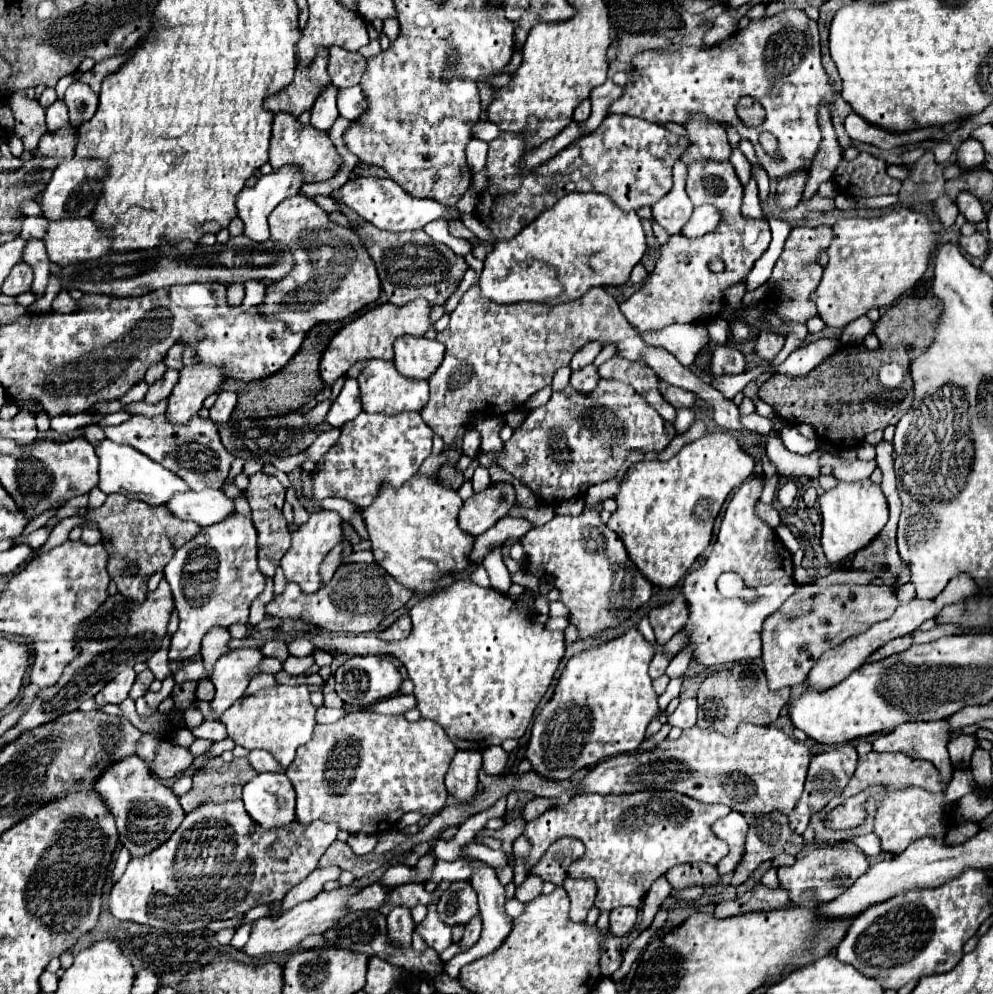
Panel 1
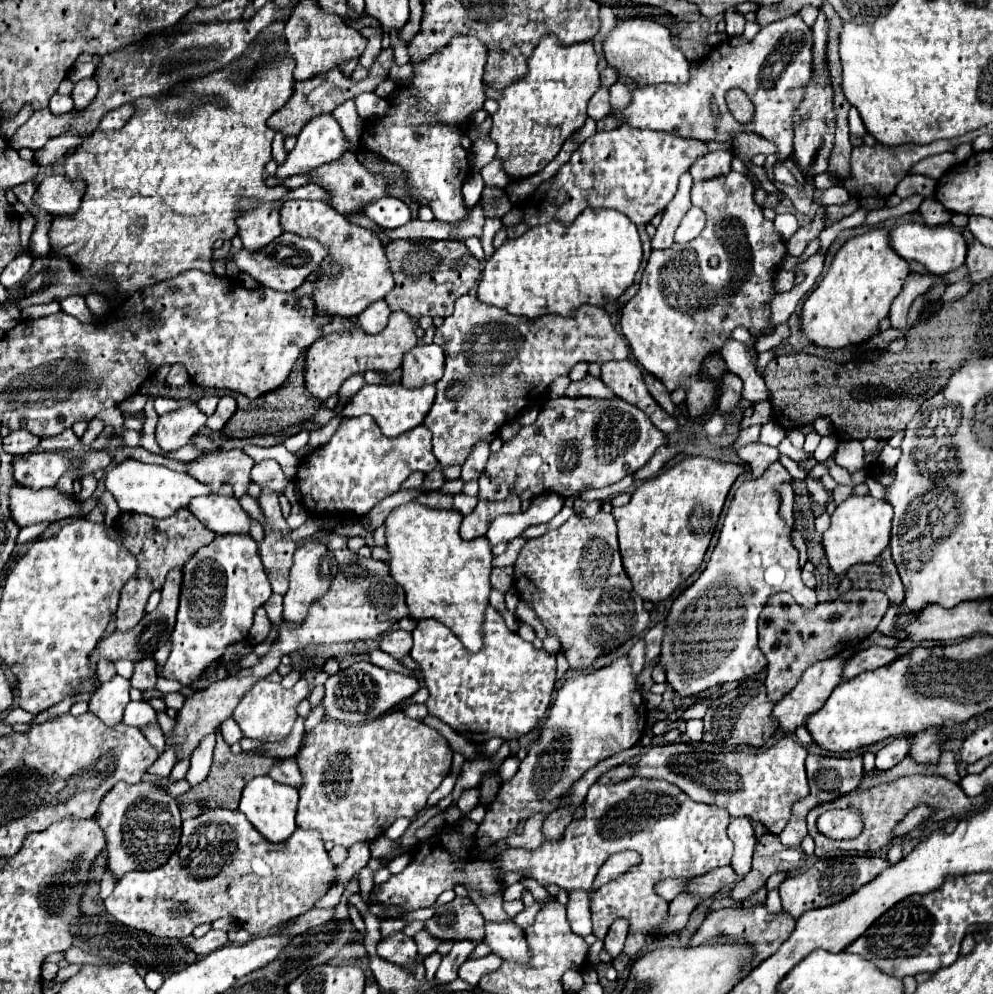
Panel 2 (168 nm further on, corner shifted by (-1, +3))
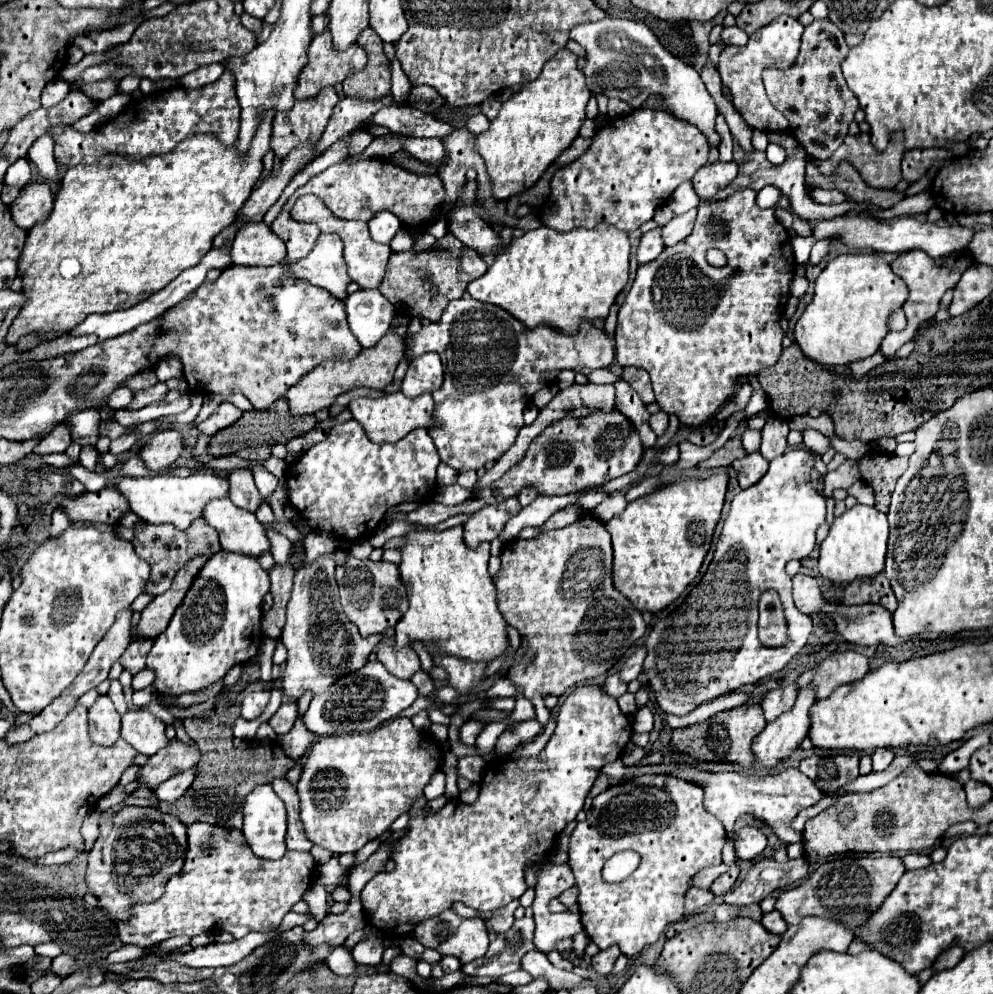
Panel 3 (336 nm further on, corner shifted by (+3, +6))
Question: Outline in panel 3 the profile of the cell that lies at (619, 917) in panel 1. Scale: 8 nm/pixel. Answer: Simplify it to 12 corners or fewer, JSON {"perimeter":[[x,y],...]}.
{"perimeter":[[618,948],[602,950],[592,956],[590,966],[600,976],[612,972],[620,956]]}

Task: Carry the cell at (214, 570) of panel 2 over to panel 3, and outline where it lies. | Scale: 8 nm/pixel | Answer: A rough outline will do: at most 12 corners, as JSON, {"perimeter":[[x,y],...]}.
{"perimeter":[[216,552],[146,668],[202,692],[260,650],[270,578]]}

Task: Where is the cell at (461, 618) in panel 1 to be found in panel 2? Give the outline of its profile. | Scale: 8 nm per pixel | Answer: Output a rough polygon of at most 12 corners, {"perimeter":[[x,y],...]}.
{"perimeter":[[492,605],[470,653],[436,619],[410,657],[428,713],[472,745],[518,739],[550,705],[556,653]]}

